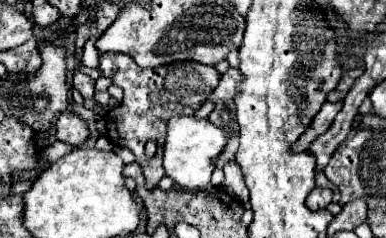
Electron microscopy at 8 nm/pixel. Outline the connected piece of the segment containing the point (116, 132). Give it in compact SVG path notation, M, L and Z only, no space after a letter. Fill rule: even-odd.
M98 53L98 57L102 75L124 89L122 103L106 113L108 139L120 147L130 149L136 155L136 161L140 163L146 177L146 189L154 189L164 177L162 145L168 119L174 115L194 115L194 111L200 109L208 95L218 87L222 75L214 67L196 61L178 61L154 69L144 69L138 67L136 61L126 53ZM150 139L156 139L158 143L158 153L154 157L146 157L144 153L144 145Z

